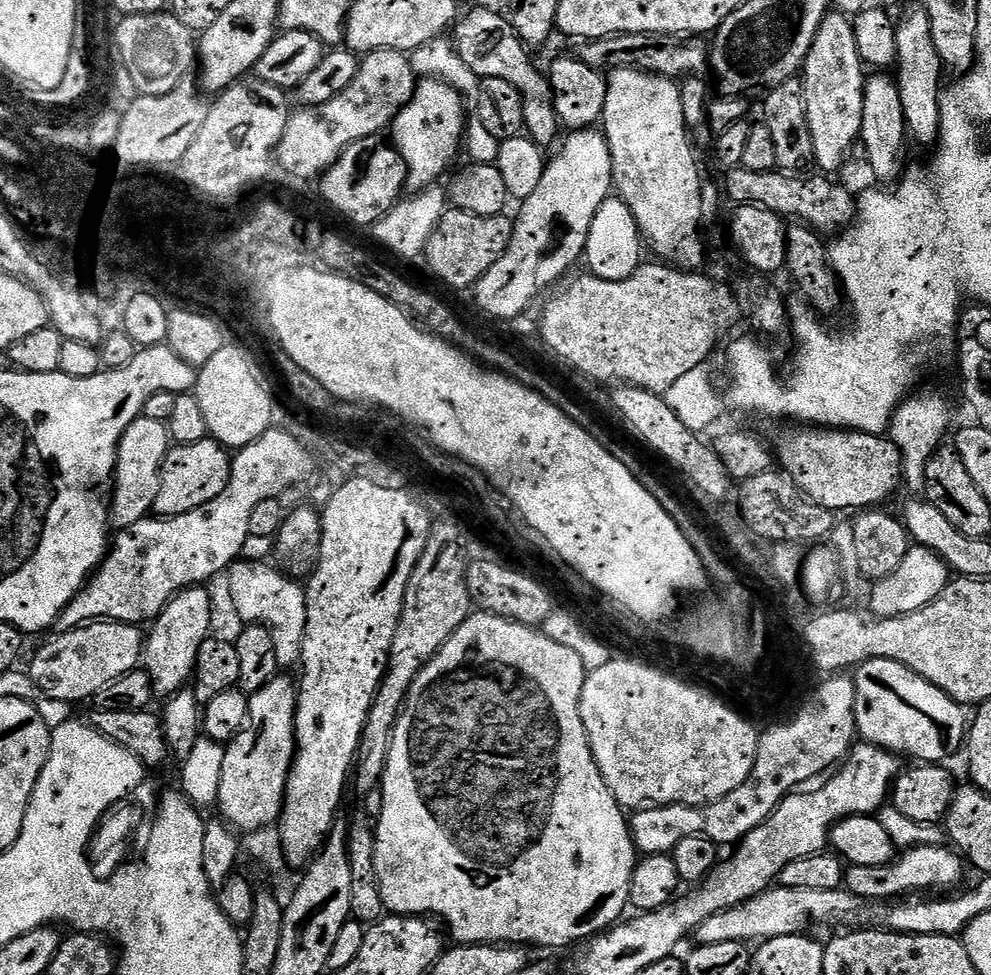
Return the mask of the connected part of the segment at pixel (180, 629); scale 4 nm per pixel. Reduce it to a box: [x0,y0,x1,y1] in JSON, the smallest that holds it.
[142,586,212,697]

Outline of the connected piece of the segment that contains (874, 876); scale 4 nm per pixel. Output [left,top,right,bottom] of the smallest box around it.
[844,846,966,902]

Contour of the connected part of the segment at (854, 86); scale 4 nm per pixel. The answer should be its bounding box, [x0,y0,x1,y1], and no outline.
[802,10,866,174]

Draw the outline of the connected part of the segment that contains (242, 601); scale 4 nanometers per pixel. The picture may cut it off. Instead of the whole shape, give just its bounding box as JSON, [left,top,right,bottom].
[228,561,307,668]

